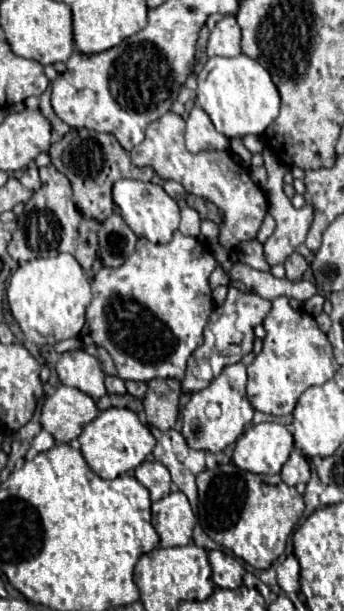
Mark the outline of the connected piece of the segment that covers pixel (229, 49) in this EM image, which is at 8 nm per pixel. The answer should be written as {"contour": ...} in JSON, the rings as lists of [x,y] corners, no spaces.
{"contour":[[[226,16],[210,34],[208,56],[238,56],[240,52],[240,26],[234,16]]]}

